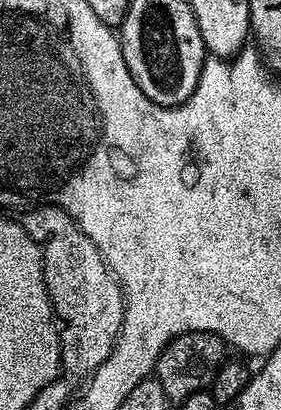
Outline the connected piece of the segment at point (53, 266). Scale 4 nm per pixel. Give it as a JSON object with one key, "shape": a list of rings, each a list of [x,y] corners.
{"shape":[[[40,203],[31,211],[21,212],[18,220],[29,231],[41,229],[44,233],[52,233],[48,237],[48,242],[43,242],[42,245],[44,286],[48,289],[48,297],[52,300],[55,316],[62,322],[60,329],[62,369],[65,374],[69,373],[72,377],[87,378],[103,361],[108,360],[116,345],[116,336],[120,333],[124,318],[124,293],[112,272],[108,270],[108,264],[102,259],[98,247],[90,243],[88,236],[76,226],[74,219],[66,211],[51,203]]]}

